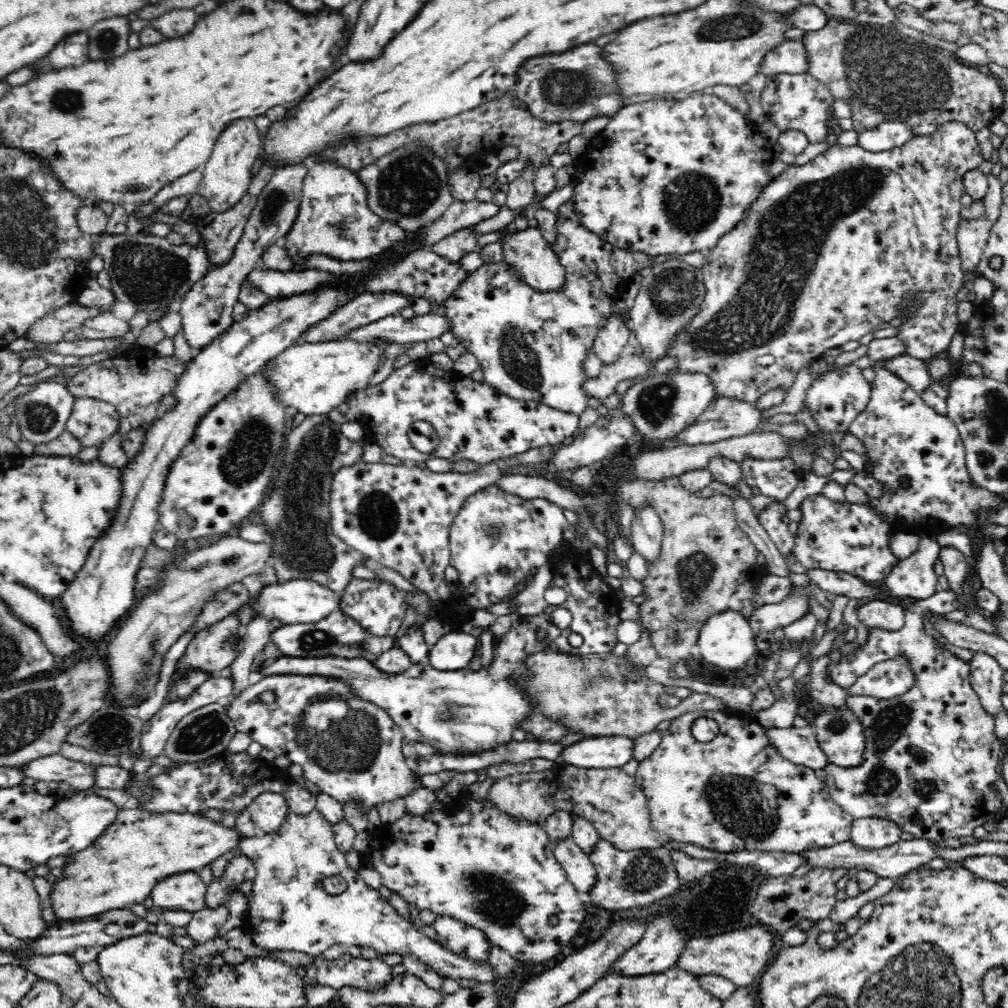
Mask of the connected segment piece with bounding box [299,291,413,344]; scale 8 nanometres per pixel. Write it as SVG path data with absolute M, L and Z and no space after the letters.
M366 293L356 294L351 300L348 300L344 306L341 306L334 315L328 316L325 320L317 322L310 326L299 339L299 343L320 343L320 342L344 342L350 336L350 332L364 328L368 324L374 324L374 321L381 320L386 316L399 314L399 312L412 300L398 293Z

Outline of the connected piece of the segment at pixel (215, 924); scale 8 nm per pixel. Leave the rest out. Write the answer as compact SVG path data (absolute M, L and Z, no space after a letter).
M226 904L218 908L208 908L193 913L192 920L185 926L188 937L194 941L195 946L208 944L218 935L222 924L228 918L228 907Z

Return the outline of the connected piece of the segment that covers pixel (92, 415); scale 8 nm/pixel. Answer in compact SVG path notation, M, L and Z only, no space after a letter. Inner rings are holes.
M82 397L74 400L72 414L64 430L80 441L83 448L101 447L120 428L119 412L113 404Z

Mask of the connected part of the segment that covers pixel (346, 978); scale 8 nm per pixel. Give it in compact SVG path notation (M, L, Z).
M345 952L338 960L323 960L317 964L316 984L332 988L354 987L377 991L393 979L392 966L383 959L355 958Z

